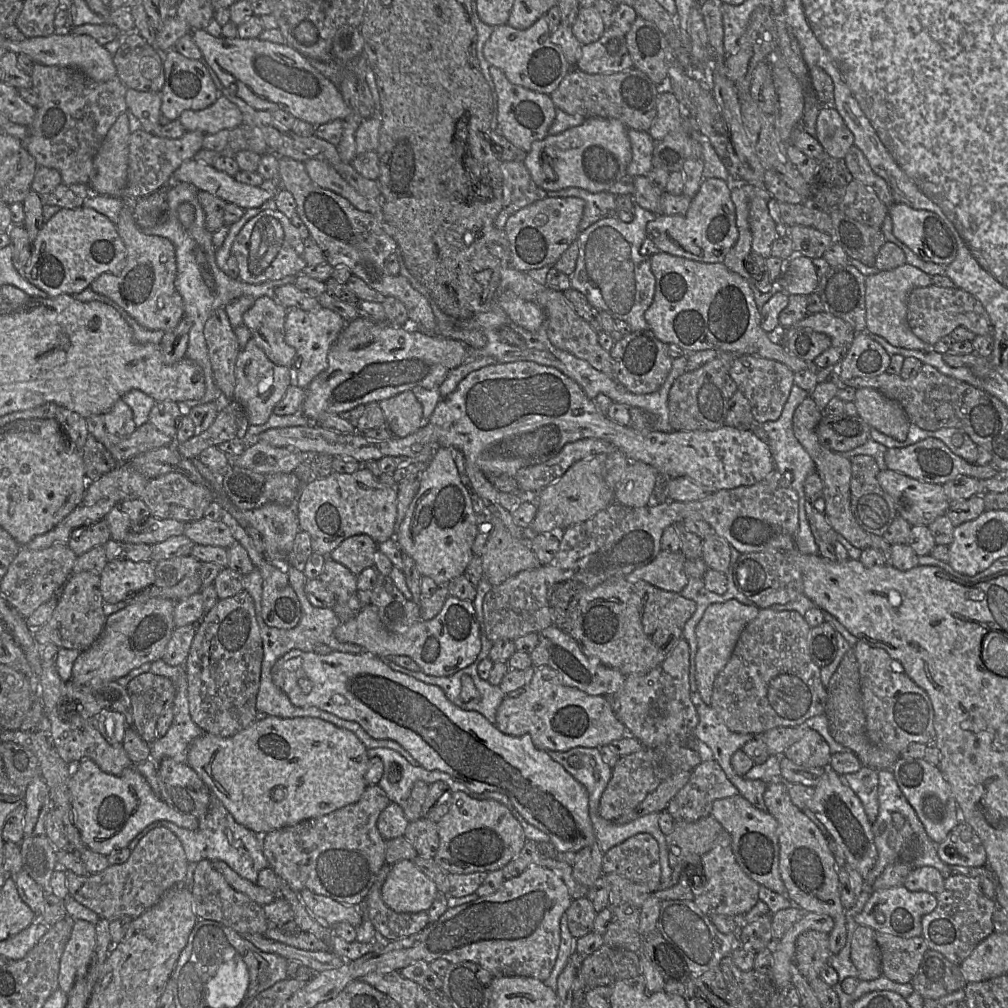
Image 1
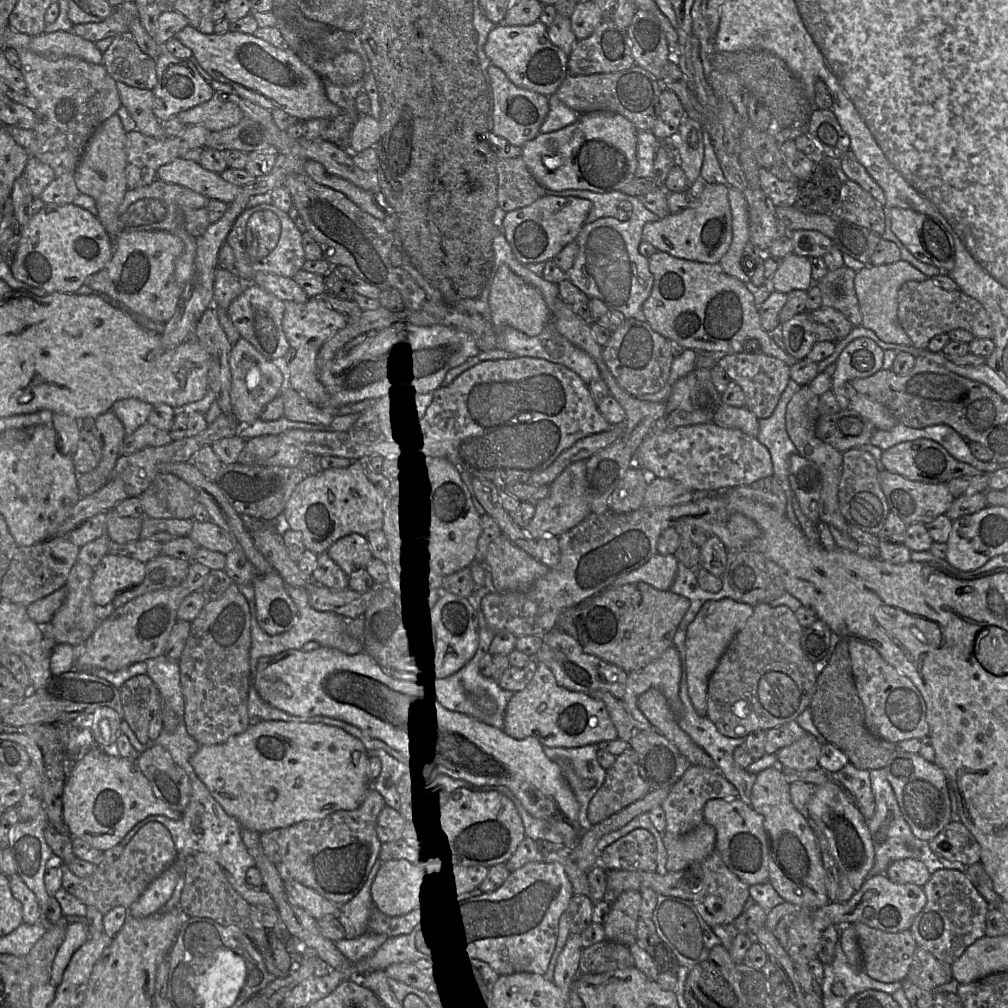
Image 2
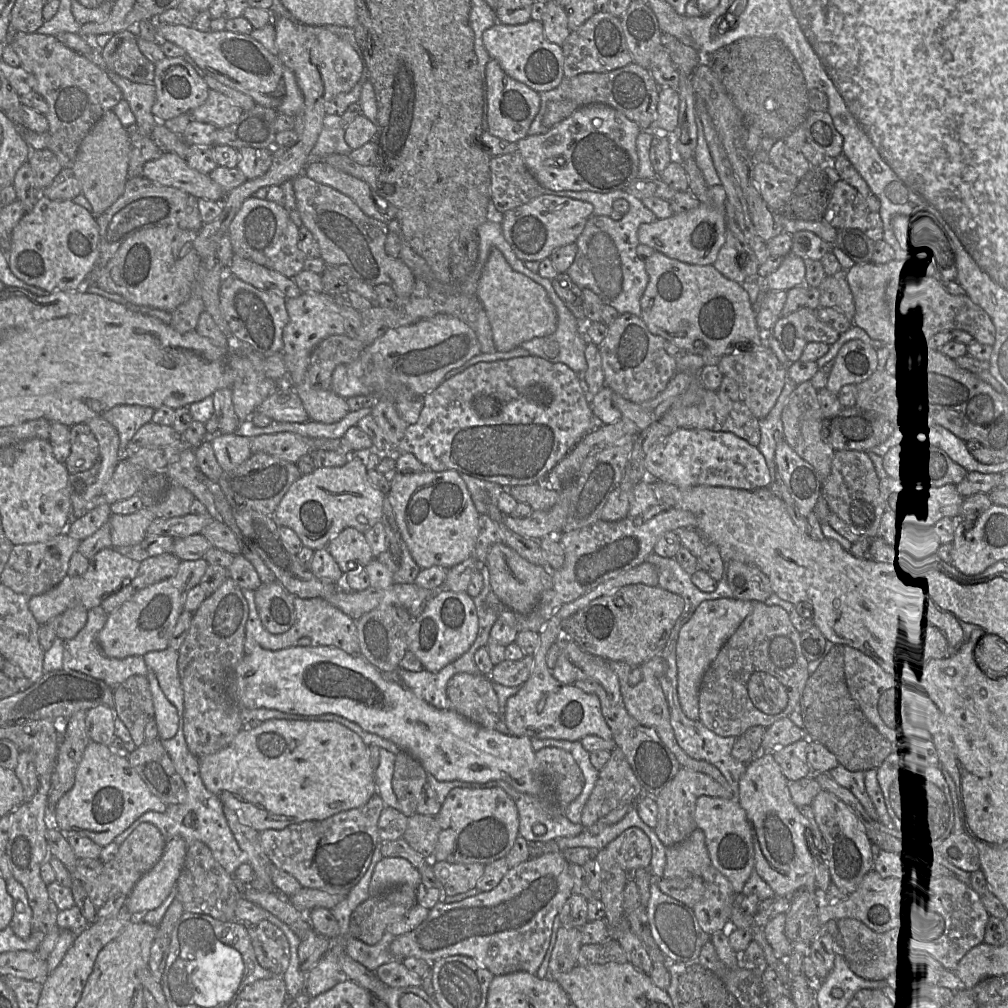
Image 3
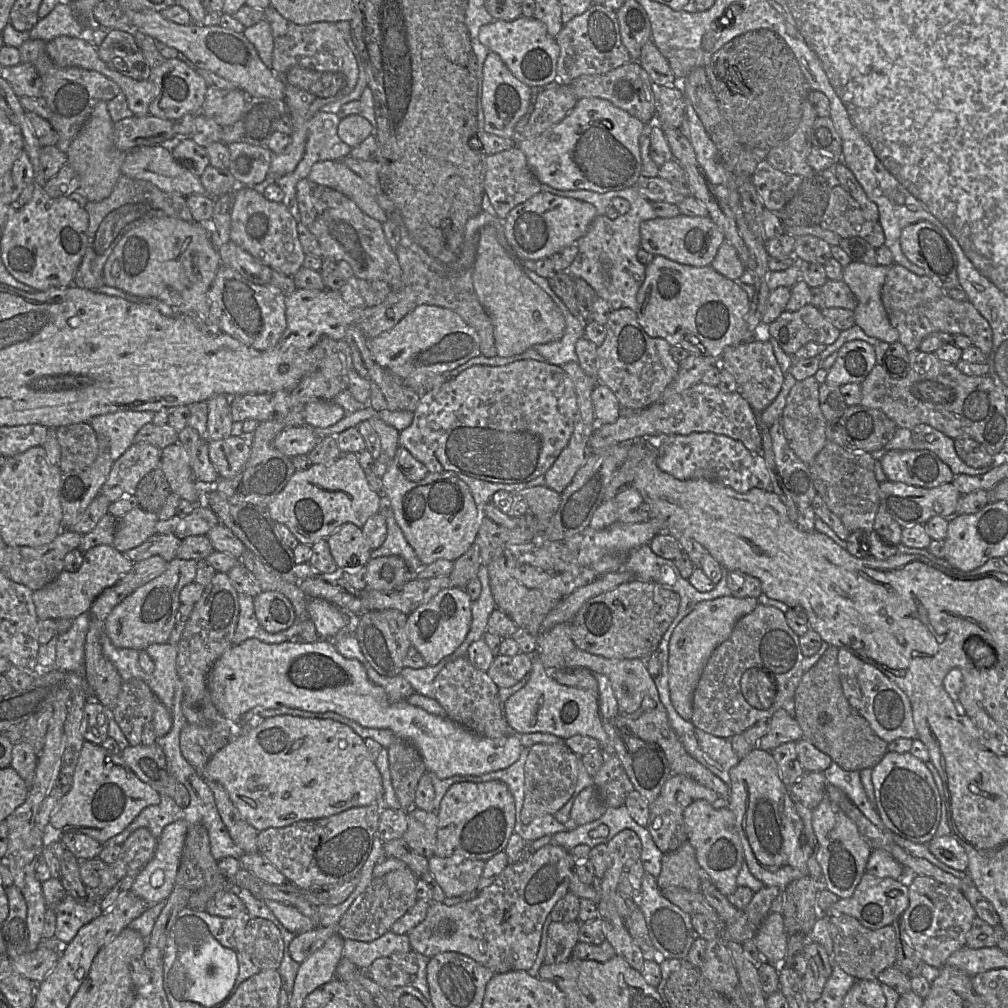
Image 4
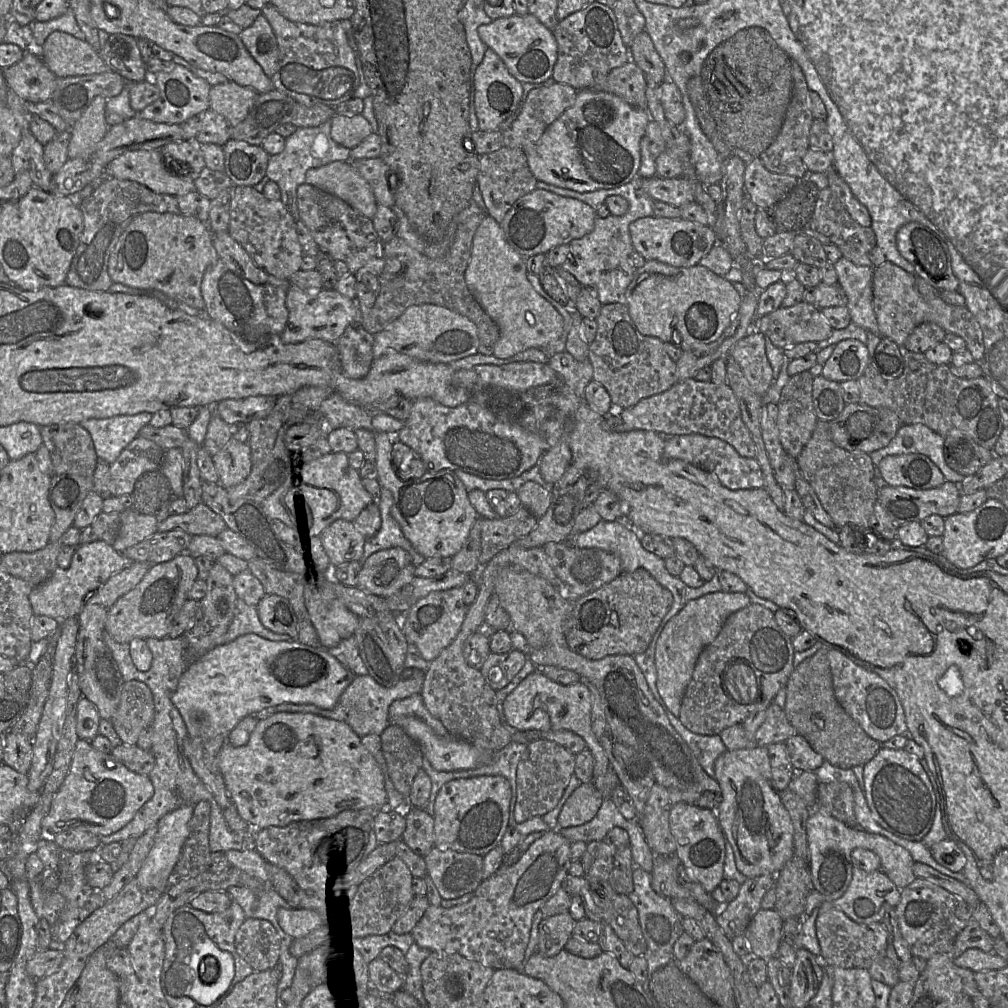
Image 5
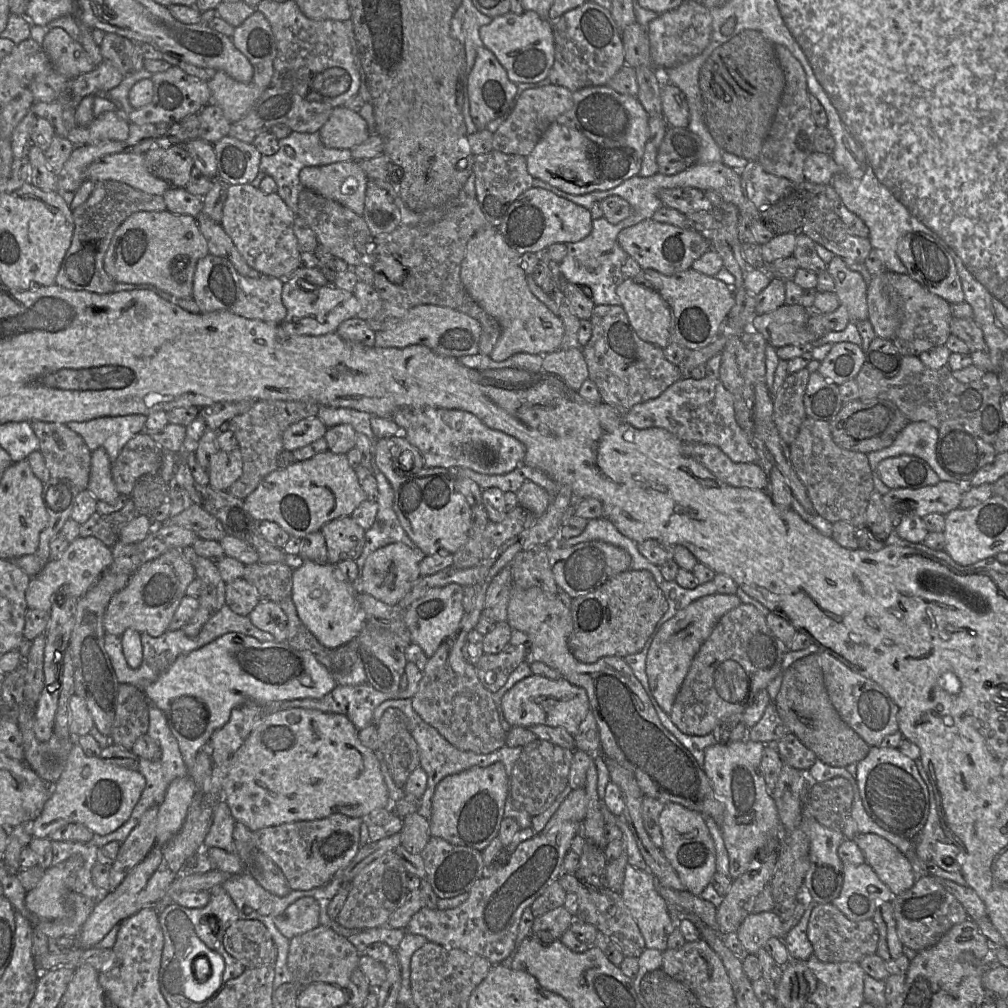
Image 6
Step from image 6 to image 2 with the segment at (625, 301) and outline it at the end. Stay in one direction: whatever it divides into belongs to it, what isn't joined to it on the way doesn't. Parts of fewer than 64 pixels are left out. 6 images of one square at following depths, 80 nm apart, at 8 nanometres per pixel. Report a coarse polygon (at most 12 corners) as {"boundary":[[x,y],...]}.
{"boundary":[[648,258],[650,327],[696,352],[797,360],[719,263]]}

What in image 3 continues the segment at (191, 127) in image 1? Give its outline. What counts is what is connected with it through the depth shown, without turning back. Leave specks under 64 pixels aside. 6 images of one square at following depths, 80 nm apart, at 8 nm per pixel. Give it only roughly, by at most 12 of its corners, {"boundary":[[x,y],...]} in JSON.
{"boundary":[[209,89],[191,120],[220,129],[235,123],[242,111],[221,92]]}

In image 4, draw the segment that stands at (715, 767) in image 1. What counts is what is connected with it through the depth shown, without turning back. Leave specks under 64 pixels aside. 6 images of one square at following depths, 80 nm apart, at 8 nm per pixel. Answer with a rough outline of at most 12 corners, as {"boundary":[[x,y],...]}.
{"boundary":[[681,774],[650,803],[646,828],[663,854],[687,841],[684,810],[697,800],[728,807]]}

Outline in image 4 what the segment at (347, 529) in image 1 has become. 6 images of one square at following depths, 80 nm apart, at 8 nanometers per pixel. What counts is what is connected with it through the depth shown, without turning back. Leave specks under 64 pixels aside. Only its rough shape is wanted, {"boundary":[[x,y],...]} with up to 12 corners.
{"boundary":[[358,453],[296,471],[267,510],[311,546],[380,512]]}

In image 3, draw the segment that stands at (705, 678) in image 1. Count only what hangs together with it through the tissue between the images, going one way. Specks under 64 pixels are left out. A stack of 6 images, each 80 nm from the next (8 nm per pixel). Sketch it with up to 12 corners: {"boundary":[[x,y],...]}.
{"boundary":[[705,600],[679,630],[677,694],[698,720],[703,676],[752,609]]}

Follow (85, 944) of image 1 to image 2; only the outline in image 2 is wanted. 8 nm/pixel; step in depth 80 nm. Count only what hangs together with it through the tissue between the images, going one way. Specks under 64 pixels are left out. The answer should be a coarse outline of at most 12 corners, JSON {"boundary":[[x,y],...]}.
{"boundary":[[71,923],[52,965],[49,984],[61,983],[73,954],[89,939],[88,925]]}

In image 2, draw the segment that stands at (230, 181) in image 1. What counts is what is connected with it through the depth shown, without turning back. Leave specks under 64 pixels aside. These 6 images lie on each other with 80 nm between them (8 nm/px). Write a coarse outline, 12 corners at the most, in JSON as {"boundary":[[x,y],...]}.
{"boundary":[[176,158],[157,179],[230,204],[240,187],[198,162]]}

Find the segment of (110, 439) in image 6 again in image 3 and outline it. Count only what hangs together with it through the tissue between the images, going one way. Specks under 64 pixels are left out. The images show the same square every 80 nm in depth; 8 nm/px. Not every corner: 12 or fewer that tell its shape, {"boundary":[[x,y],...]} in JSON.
{"boundary":[[117,405],[100,415],[119,436],[120,458],[155,409]]}

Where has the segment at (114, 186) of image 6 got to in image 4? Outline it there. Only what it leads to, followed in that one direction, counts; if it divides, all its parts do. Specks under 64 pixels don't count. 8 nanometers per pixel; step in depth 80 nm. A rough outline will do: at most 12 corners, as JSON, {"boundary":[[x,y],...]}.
{"boundary":[[122,175],[87,202],[87,248],[73,285],[102,287],[130,229],[164,216],[193,221],[185,198]]}

